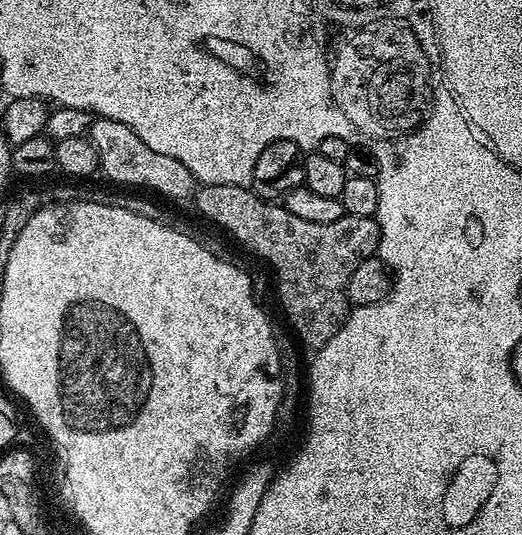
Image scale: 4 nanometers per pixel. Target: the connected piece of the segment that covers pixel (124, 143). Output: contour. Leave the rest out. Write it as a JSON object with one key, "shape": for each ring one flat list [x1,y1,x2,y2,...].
{"shape":[[93,118,86,137,98,153,100,171,106,178,113,179,116,183,125,183,124,187,128,189,145,187,145,192,157,191,168,199,193,198,198,184,190,169,186,169,182,161,174,161,174,157,166,157,166,153,154,153,154,149,147,147,138,137,138,133,134,133,132,127,122,125,122,121]]}

